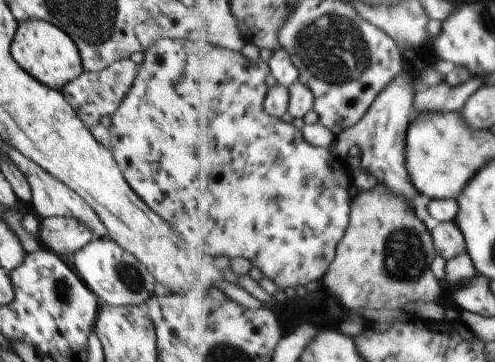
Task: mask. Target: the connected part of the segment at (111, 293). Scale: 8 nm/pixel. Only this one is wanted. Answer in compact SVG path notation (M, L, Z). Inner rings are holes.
M97 237L89 241L83 248L73 254L73 266L80 279L96 294L101 304L113 306L145 305L145 302L155 296L154 276L149 269L129 251L121 248L111 237Z

